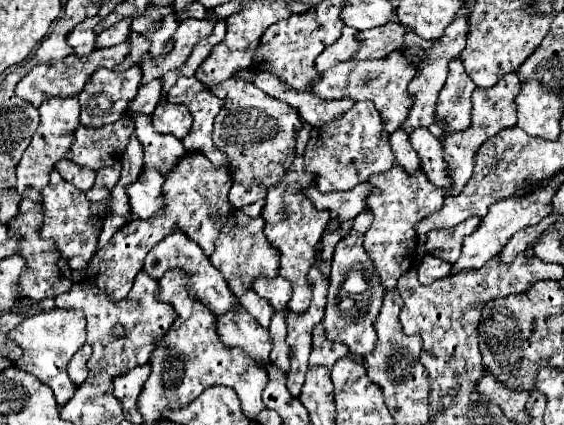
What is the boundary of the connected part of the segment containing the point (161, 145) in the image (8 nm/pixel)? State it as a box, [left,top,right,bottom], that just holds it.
[133,113,185,175]

